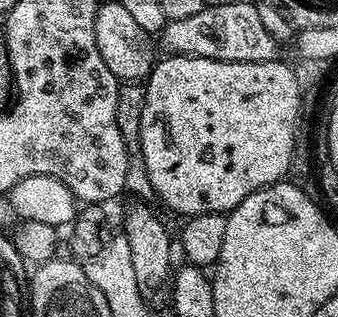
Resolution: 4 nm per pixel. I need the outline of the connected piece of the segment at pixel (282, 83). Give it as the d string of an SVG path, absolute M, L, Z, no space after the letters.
M181 54L164 56L157 61L148 73L144 86L144 103L140 106L140 158L144 161L144 174L152 185L152 190L176 214L184 214L185 219L203 214L227 215L235 206L242 204L246 196L255 190L273 186L287 175L291 162L291 150L294 148L295 124L299 119L299 104L302 82L296 79L296 74L284 63L275 62L223 62L209 58L191 58Z

